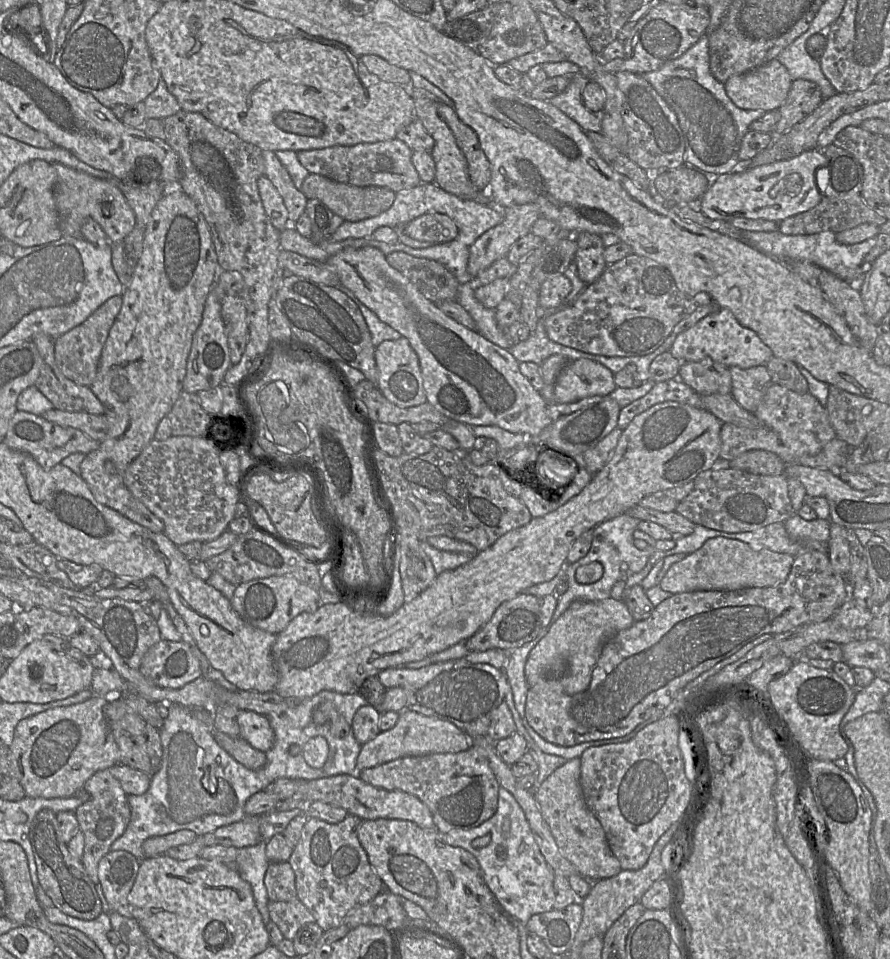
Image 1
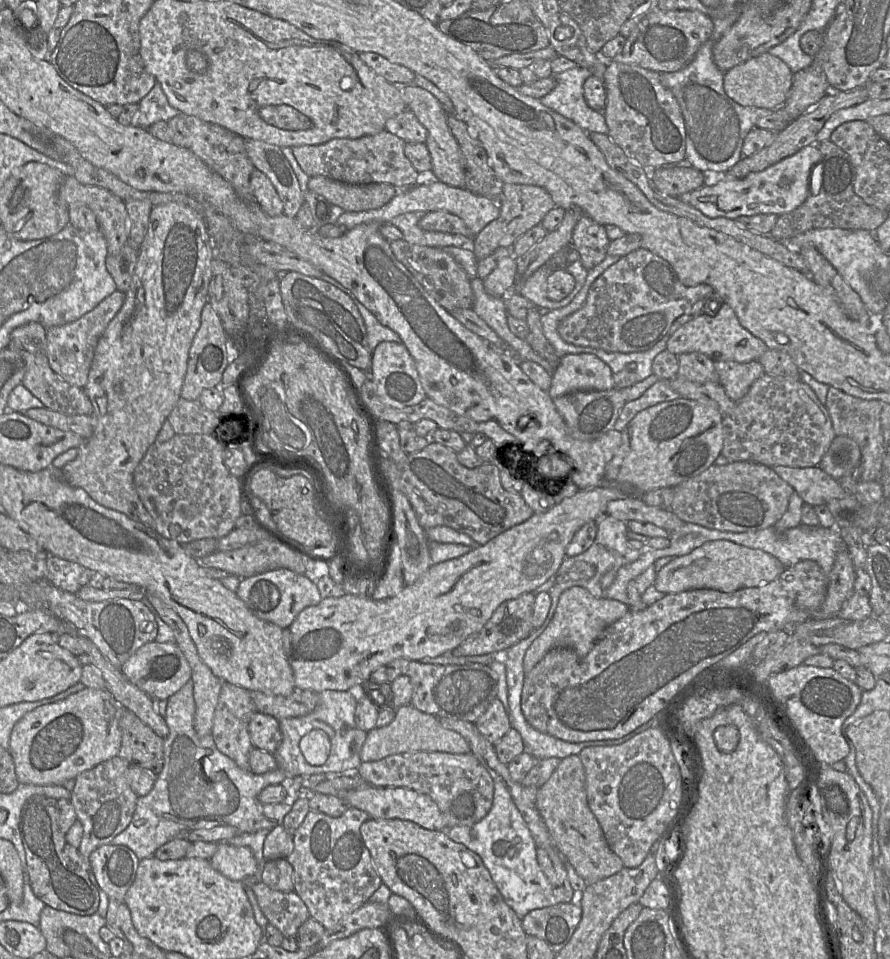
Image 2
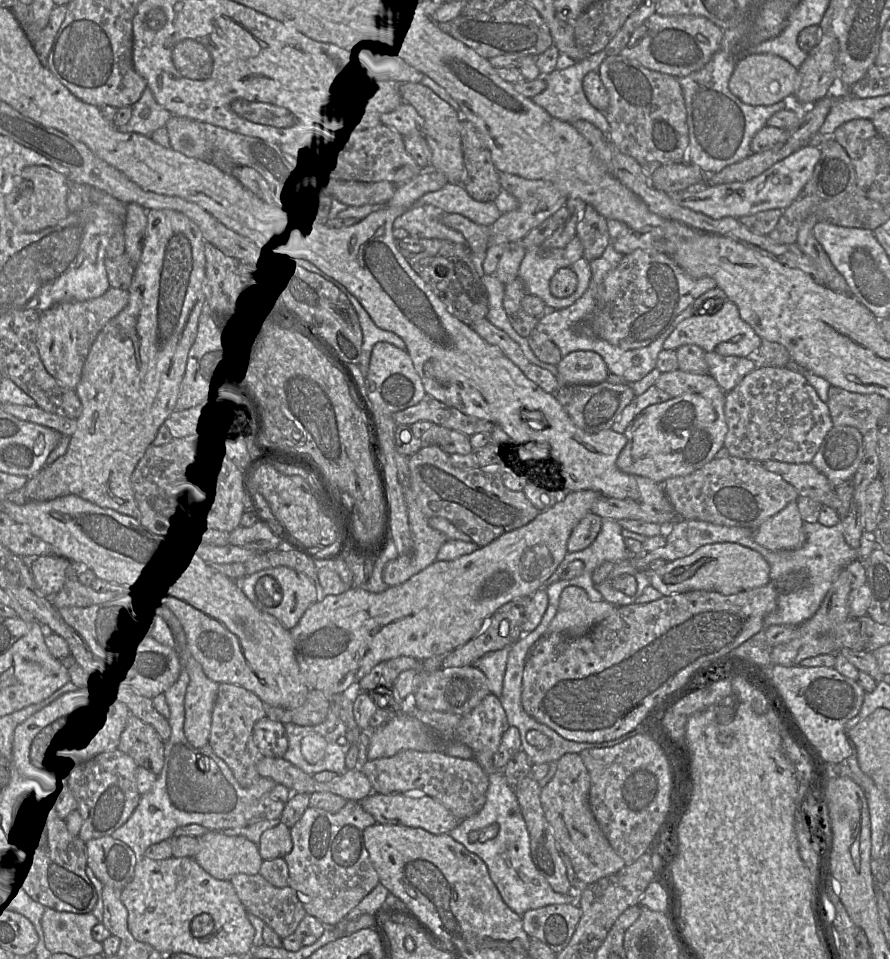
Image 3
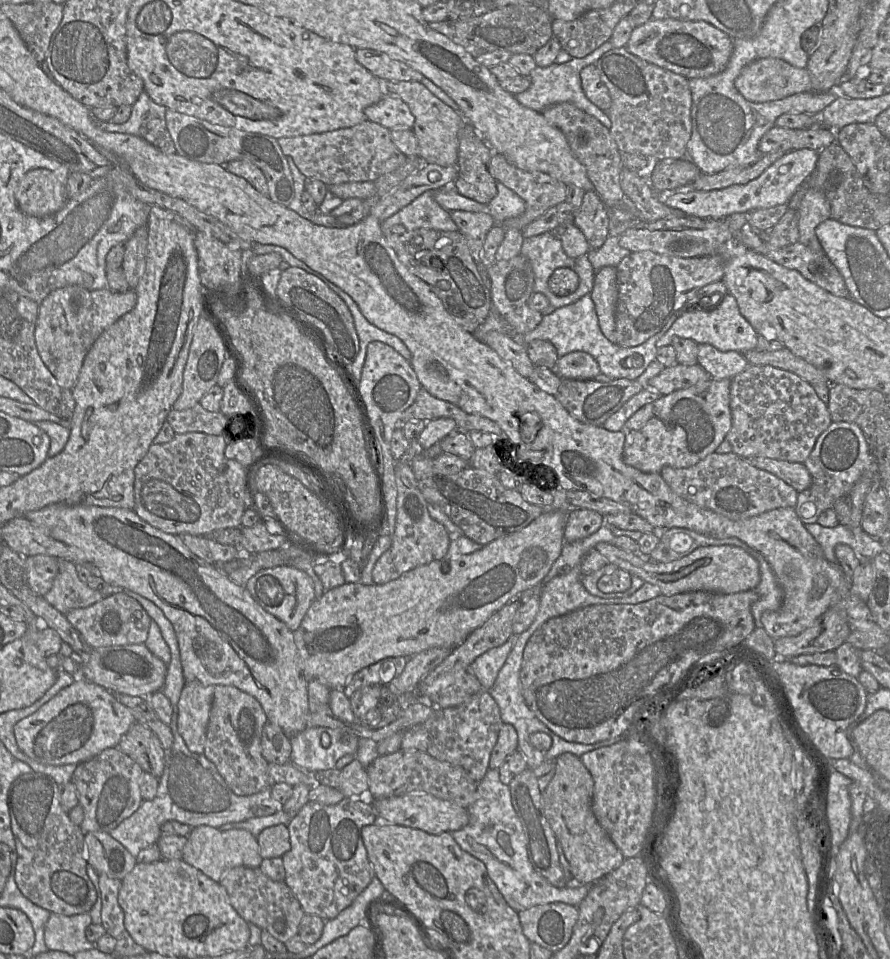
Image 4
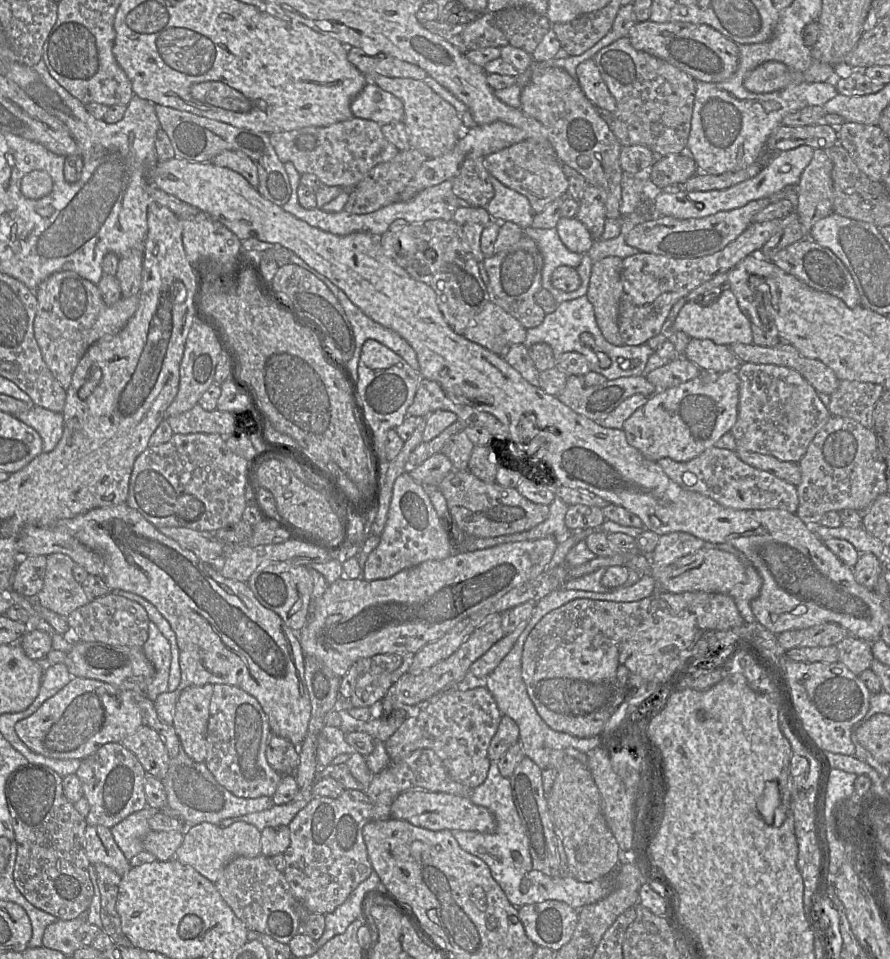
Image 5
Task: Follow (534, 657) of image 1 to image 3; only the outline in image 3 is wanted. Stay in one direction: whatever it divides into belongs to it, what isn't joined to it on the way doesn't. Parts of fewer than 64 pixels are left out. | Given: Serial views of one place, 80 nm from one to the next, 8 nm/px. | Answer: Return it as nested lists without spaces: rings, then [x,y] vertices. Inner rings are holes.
[[[569,586],[561,593],[557,614],[548,626],[546,634],[583,636],[613,614],[616,608],[605,600],[592,602],[584,589]]]

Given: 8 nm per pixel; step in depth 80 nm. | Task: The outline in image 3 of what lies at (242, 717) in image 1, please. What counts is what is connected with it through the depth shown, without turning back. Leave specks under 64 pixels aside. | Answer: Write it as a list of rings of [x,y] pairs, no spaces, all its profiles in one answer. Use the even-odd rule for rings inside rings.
[[[264,717],[254,724],[252,734],[262,756],[283,758],[289,745],[283,723]]]

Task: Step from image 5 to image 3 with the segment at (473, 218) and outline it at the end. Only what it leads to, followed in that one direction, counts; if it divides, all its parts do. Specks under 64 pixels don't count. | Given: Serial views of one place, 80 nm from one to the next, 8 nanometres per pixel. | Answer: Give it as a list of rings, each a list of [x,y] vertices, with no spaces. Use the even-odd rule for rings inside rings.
[[[444,212],[440,216],[440,221],[445,226],[463,235],[471,251],[471,259],[480,278],[484,276],[485,273],[482,266],[487,247],[489,246],[490,226],[477,224],[458,213]]]

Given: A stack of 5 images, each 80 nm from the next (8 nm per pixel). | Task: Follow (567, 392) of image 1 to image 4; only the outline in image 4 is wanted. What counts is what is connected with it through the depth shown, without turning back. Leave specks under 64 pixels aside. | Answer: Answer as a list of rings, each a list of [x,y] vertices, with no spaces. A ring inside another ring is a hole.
[[[582,351],[570,352],[556,362],[556,372],[562,379],[593,379],[601,373],[597,361]]]

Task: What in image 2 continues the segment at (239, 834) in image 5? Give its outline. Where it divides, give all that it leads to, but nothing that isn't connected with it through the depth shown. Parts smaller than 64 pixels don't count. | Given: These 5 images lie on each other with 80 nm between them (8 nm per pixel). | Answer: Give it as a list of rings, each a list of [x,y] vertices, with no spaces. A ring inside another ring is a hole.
[[[219,842],[217,851],[209,859],[211,866],[234,881],[252,877],[257,871],[256,859],[249,847]]]

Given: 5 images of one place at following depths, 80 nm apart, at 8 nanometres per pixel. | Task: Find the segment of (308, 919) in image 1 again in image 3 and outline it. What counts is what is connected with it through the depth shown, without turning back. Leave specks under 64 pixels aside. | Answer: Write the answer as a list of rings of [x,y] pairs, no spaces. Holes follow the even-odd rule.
[[[260,873],[255,875],[235,874],[229,881],[233,885],[248,914],[252,914],[263,920],[282,939],[293,934],[301,920],[307,914],[296,891],[289,885],[276,887],[268,882]]]

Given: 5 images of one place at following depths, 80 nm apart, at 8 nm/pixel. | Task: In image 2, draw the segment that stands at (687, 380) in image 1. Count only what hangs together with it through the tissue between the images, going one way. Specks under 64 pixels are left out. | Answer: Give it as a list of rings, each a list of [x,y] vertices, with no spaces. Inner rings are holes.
[[[692,352],[680,354],[679,368],[676,376],[683,377],[695,383],[718,382],[714,361],[707,355]]]

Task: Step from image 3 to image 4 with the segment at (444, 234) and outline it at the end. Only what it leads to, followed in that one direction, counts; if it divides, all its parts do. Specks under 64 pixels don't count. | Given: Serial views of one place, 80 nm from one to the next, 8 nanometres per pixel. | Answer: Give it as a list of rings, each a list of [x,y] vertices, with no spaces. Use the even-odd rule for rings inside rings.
[[[434,191],[422,193],[410,204],[387,218],[381,225],[385,236],[390,235],[394,225],[401,224],[407,231],[419,228],[438,231],[457,231],[450,212],[442,208],[434,199]]]

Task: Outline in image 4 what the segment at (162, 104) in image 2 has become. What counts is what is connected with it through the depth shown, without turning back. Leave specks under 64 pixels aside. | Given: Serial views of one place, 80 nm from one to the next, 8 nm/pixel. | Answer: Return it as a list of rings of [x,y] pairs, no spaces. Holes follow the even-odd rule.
[[[145,91],[140,94],[131,108],[129,119],[122,124],[96,119],[95,121],[104,131],[132,134],[155,144],[158,136],[166,129],[167,108],[155,103]]]

